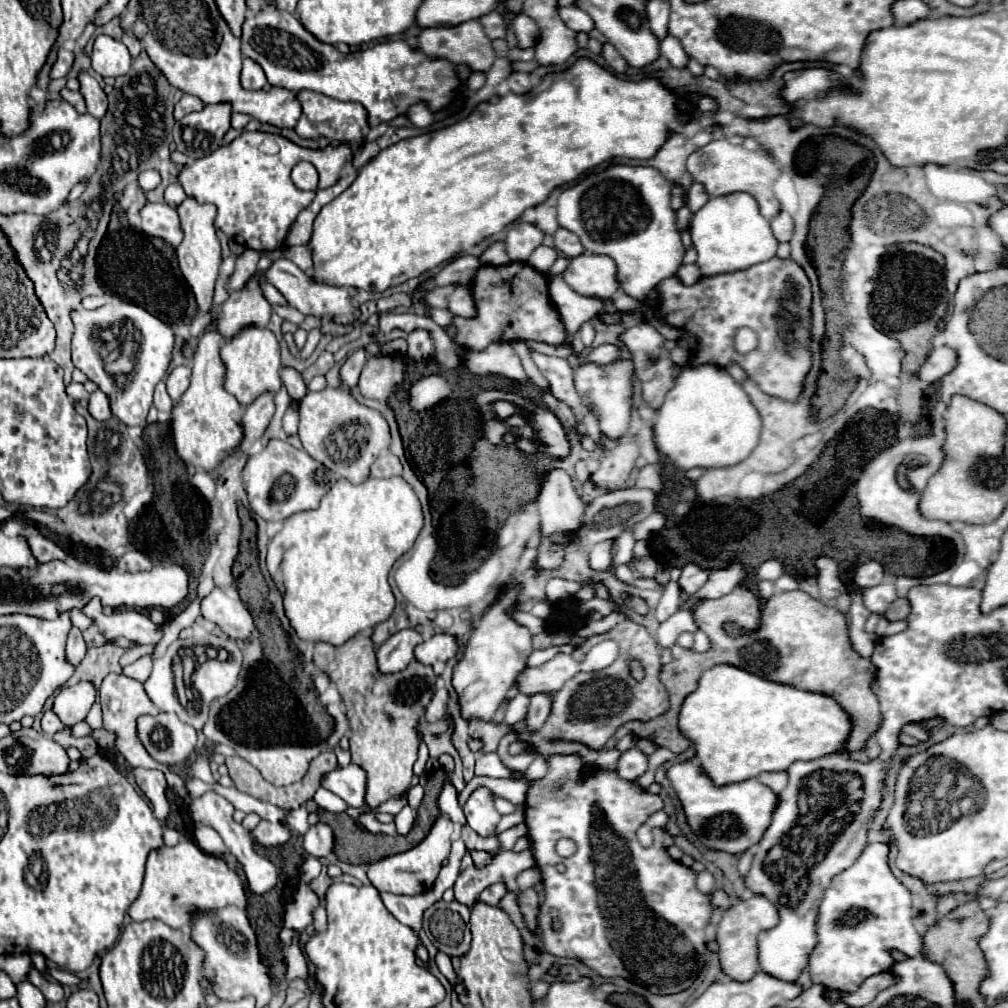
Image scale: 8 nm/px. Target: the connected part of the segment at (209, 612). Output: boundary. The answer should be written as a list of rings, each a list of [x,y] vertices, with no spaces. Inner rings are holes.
[[[214,588],[202,600],[200,614],[206,620],[218,624],[220,630],[226,632],[230,638],[240,642],[246,642],[252,636],[252,630],[256,630],[252,614],[248,612],[248,608],[234,590]]]

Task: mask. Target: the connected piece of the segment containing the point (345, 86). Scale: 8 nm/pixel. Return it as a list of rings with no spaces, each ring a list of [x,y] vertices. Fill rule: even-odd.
[[[262,8],[258,12],[248,10],[242,28],[242,52],[264,68],[272,86],[282,86],[292,92],[314,90],[336,100],[364,104],[370,126],[404,116],[408,114],[408,108],[418,102],[426,102],[432,112],[444,110],[460,90],[460,78],[448,60],[430,58],[420,48],[408,46],[406,40],[390,40],[372,48],[342,54],[336,46],[320,42],[294,14],[280,8]],[[404,66],[416,70],[412,80],[402,76]]]

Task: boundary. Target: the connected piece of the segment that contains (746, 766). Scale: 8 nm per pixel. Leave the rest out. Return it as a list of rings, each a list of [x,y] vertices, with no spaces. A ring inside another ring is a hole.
[[[718,664],[702,674],[698,688],[684,700],[678,726],[696,748],[696,760],[720,786],[756,778],[760,772],[788,770],[796,760],[816,760],[846,750],[852,718],[828,694],[772,682],[732,664]]]

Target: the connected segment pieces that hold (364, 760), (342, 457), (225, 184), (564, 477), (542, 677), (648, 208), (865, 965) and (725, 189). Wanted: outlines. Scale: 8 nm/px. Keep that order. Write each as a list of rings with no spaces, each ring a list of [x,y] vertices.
[[[354,636],[342,646],[332,646],[328,642],[316,642],[314,644],[314,664],[324,670],[336,684],[342,694],[342,700],[346,704],[346,714],[352,726],[352,740],[350,740],[350,754],[352,762],[360,764],[368,772],[368,790],[366,790],[366,806],[376,808],[378,804],[402,796],[410,788],[412,780],[412,766],[418,758],[418,744],[420,734],[416,730],[418,720],[422,712],[426,710],[428,702],[432,700],[432,692],[436,686],[436,674],[432,666],[420,664],[418,660],[412,660],[406,670],[396,674],[382,674],[376,664],[376,650],[370,636]]]
[[[326,388],[322,392],[308,392],[304,402],[300,404],[300,432],[298,432],[298,436],[300,436],[306,452],[312,458],[322,462],[332,472],[338,472],[342,478],[350,480],[352,484],[362,484],[370,478],[370,466],[374,464],[374,460],[380,452],[390,448],[390,440],[392,440],[390,426],[388,426],[386,418],[378,410],[356,402],[354,396],[350,394],[350,390],[346,390],[346,388]]]
[[[242,132],[238,138],[214,150],[210,156],[186,164],[178,176],[178,182],[182,184],[184,192],[188,196],[194,196],[198,202],[216,204],[218,214],[214,224],[234,242],[252,250],[270,252],[282,246],[282,240],[296,220],[296,214],[308,208],[316,196],[316,192],[298,190],[292,184],[292,166],[300,160],[312,162],[320,176],[318,190],[324,190],[342,178],[342,172],[354,154],[356,150],[346,142],[340,146],[328,144],[326,148],[312,150],[298,146],[280,134]]]
[[[552,470],[544,476],[536,506],[542,518],[542,536],[572,536],[582,528],[584,504],[574,490],[570,474],[564,470]]]
[[[556,654],[538,668],[526,668],[516,680],[520,684],[520,692],[530,696],[536,692],[558,692],[558,688],[562,688],[562,684],[578,670],[580,664],[570,654]]]
[[[610,164],[608,168],[594,172],[582,178],[578,184],[562,190],[558,198],[558,222],[562,228],[580,236],[582,246],[592,254],[606,254],[618,264],[620,288],[636,298],[644,300],[650,296],[658,280],[674,276],[682,266],[686,248],[676,224],[676,212],[670,206],[670,186],[666,178],[650,166],[628,166],[628,164]]]
[[[886,842],[868,844],[862,856],[848,870],[834,876],[834,880],[826,890],[826,896],[820,904],[820,916],[818,916],[818,944],[812,950],[808,962],[812,982],[824,984],[826,990],[858,988],[858,984],[866,976],[872,976],[874,972],[880,972],[882,968],[894,964],[894,958],[888,952],[890,948],[896,948],[906,956],[922,956],[924,952],[924,940],[912,926],[912,896],[908,888],[892,874],[888,866],[888,854],[890,854],[890,844]]]
[[[726,138],[712,140],[710,144],[698,148],[688,158],[688,172],[696,182],[702,182],[706,186],[706,192],[710,196],[724,196],[734,192],[748,192],[752,194],[758,204],[762,216],[772,220],[780,212],[780,202],[774,196],[774,182],[780,178],[780,168],[774,162],[774,158],[764,150],[750,150],[742,142],[734,144]]]

